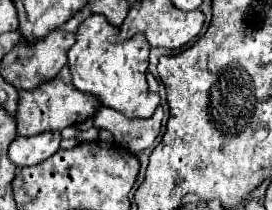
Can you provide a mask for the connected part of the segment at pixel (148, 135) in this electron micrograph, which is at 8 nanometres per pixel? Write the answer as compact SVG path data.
M160 105L156 107L150 119L128 119L108 107L102 107L102 111L96 111L96 117L94 117L94 125L98 129L110 131L114 135L114 141L132 153L138 153L154 143L156 135L160 133L160 123L162 123Z

